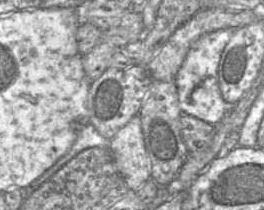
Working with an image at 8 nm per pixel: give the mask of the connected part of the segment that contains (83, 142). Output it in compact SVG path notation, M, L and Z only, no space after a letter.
M91 123L86 124L83 128L79 129L77 138L69 151L31 184L30 191L34 191L49 180L56 172L83 150L93 147L108 148L109 143L110 140L103 137Z

